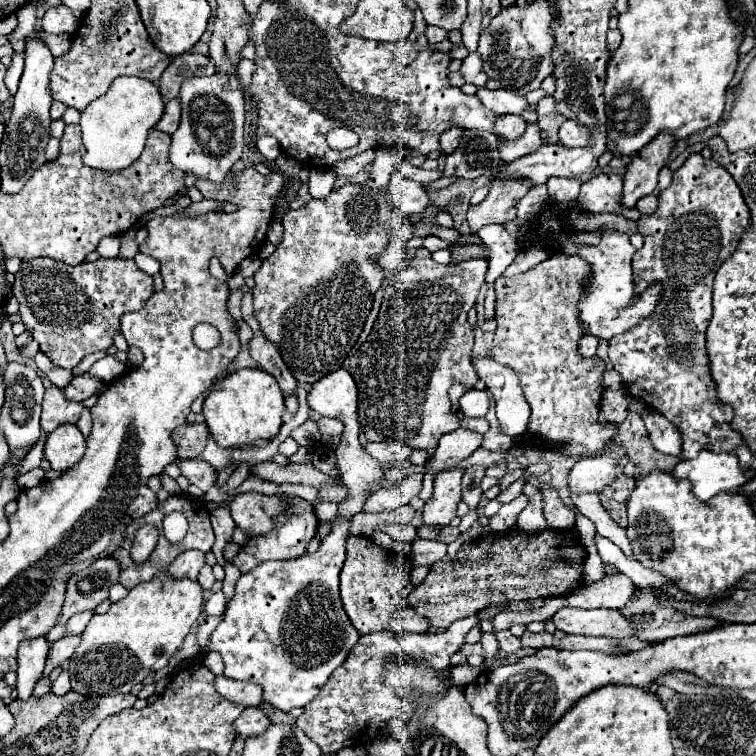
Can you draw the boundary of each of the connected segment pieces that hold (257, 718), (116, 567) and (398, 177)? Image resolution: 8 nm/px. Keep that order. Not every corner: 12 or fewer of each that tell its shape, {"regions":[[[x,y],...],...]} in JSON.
{"regions":[[[244,708],[234,728],[242,738],[262,736],[270,722],[260,708]],[[114,556],[96,560],[68,582],[64,612],[46,636],[64,636],[72,614],[96,610],[120,578]],[[390,176],[386,190],[406,214],[424,212],[428,192],[422,184],[404,178]]]}

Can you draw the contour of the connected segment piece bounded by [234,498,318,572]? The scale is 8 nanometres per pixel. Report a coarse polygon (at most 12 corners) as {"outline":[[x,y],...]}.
{"outline":[[290,498],[274,532],[252,538],[234,558],[240,572],[306,554],[318,520]]}

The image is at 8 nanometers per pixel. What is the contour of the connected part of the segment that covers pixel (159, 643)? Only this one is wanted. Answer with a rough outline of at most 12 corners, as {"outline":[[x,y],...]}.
{"outline":[[158,572],[94,614],[72,690],[128,694],[198,620],[198,582]]}

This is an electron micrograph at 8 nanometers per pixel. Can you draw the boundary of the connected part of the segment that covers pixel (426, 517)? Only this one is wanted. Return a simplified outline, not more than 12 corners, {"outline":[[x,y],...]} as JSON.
{"outline":[[464,470],[440,472],[422,524],[448,526],[460,502]]}

